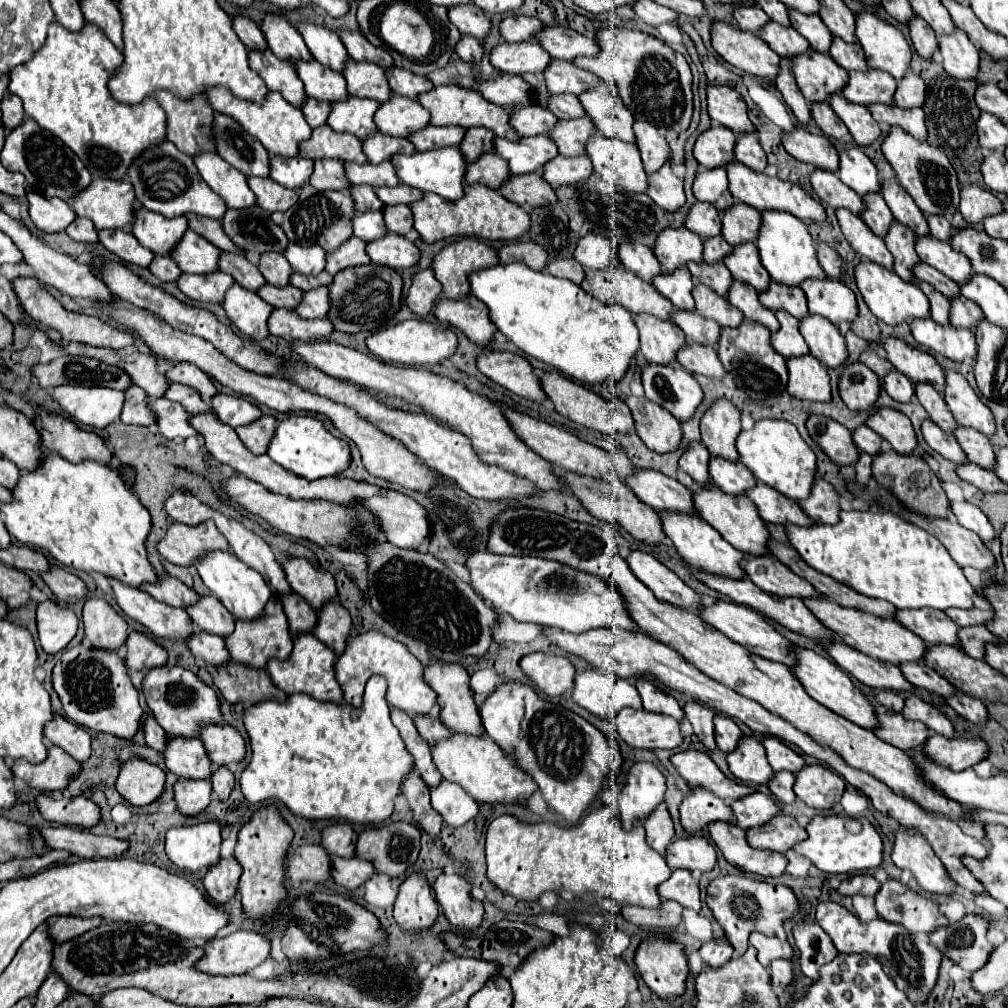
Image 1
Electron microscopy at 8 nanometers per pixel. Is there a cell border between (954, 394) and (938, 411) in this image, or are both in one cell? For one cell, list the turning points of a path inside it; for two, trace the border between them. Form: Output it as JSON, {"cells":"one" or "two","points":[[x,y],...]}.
{"cells":"two","points":[[942,394],[945,403],[947,404],[947,407],[949,407],[950,412],[952,413],[953,419],[958,424]]}

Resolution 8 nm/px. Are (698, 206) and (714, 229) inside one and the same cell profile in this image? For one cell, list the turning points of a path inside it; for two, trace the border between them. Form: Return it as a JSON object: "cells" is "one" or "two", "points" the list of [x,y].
{"cells":"one","points":[[704,223]]}

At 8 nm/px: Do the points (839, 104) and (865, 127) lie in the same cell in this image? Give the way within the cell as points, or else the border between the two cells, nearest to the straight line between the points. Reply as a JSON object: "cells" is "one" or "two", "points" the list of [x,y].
{"cells":"one","points":[[856,126]]}

